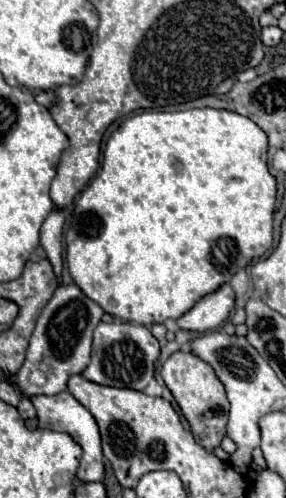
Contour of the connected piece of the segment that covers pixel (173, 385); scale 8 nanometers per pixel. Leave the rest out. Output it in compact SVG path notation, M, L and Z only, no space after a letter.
M178 350L164 362L162 380L166 382L168 390L176 398L176 402L180 404L180 410L182 410L184 418L188 420L190 430L194 434L194 440L208 452L214 452L214 448L218 448L222 438L226 436L230 404L226 398L224 384L220 382L216 372L212 372L212 366L208 362L200 360L198 356L194 356L192 352Z

